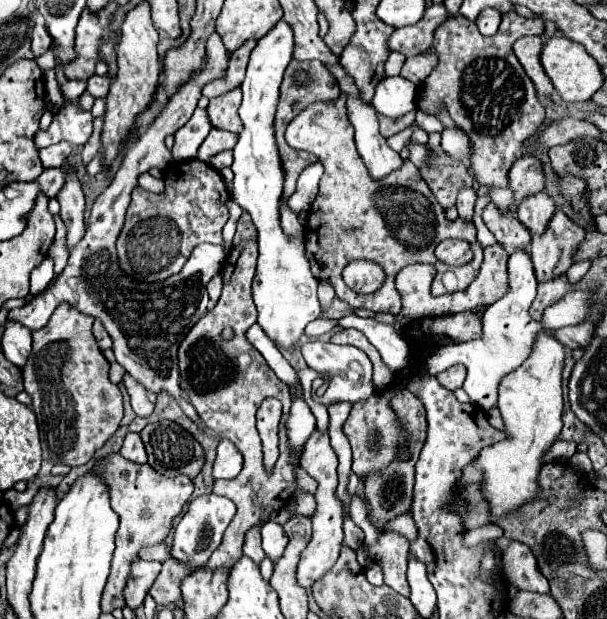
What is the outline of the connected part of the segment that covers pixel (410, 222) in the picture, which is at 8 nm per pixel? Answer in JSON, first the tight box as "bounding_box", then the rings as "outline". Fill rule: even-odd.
{"bounding_box":[286,96,482,314],"outline":[[[340,96],[336,102],[318,102],[302,110],[286,128],[286,142],[296,150],[312,152],[324,164],[324,176],[320,180],[320,192],[310,208],[310,224],[316,224],[318,246],[312,252],[320,282],[328,282],[334,286],[336,296],[348,302],[352,308],[364,308],[374,312],[392,312],[398,314],[402,310],[402,298],[396,290],[394,278],[396,274],[408,266],[426,262],[436,268],[436,276],[432,282],[432,294],[442,296],[446,288],[442,286],[442,274],[452,270],[458,278],[458,290],[464,290],[482,264],[482,246],[476,242],[476,228],[472,222],[450,222],[444,214],[444,208],[438,204],[428,184],[420,178],[420,172],[410,160],[404,160],[394,174],[386,178],[370,178],[366,164],[354,146],[354,128],[346,116],[346,98]],[[446,238],[462,238],[472,246],[474,258],[472,262],[448,268],[438,262],[434,256],[434,248],[438,242]],[[354,260],[370,260],[382,266],[386,272],[386,282],[374,294],[360,295],[348,288],[342,278],[346,264]]]}

